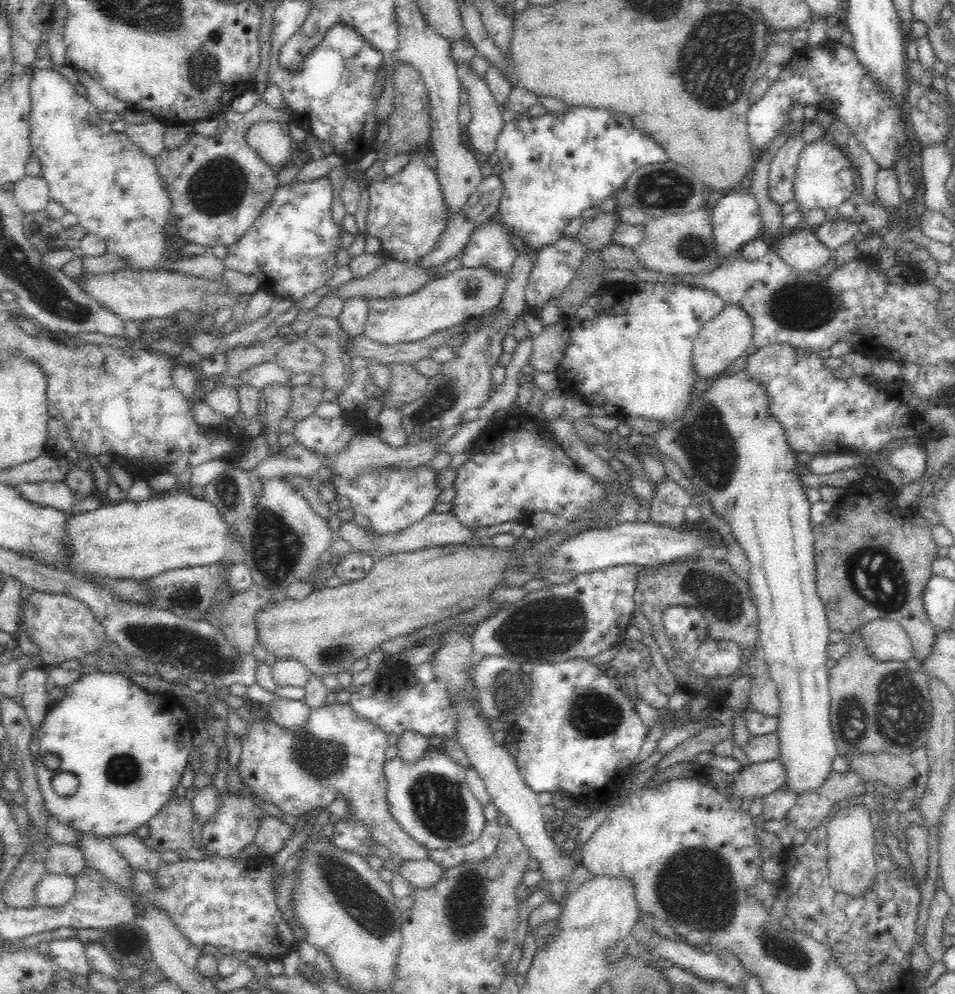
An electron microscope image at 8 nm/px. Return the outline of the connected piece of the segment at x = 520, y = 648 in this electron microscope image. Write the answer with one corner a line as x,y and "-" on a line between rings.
628,564
608,566
602,570
576,573
568,584
553,584
542,590
532,591
517,602
508,603
495,616
490,616
471,627
470,632
473,653
479,657
489,655
504,656
517,664
528,662
533,666
537,662
564,662
573,659
590,659
600,653
617,647
622,640
633,617
637,572
639,566

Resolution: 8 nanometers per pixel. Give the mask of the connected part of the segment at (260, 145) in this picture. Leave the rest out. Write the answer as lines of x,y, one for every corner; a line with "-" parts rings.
279,120
255,121
246,130
247,143
272,168
281,169
290,157
292,139
286,134
285,124

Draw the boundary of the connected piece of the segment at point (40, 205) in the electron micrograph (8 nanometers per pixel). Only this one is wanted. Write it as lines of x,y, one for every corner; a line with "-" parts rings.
24,176
14,183
13,196
18,207
26,213
44,211
50,202
50,188
41,177

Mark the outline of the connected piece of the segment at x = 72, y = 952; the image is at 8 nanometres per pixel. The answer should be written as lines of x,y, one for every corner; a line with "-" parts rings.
76,937
51,940
47,944
51,956
60,969
68,970
71,974
86,975
93,969
85,953
85,944

